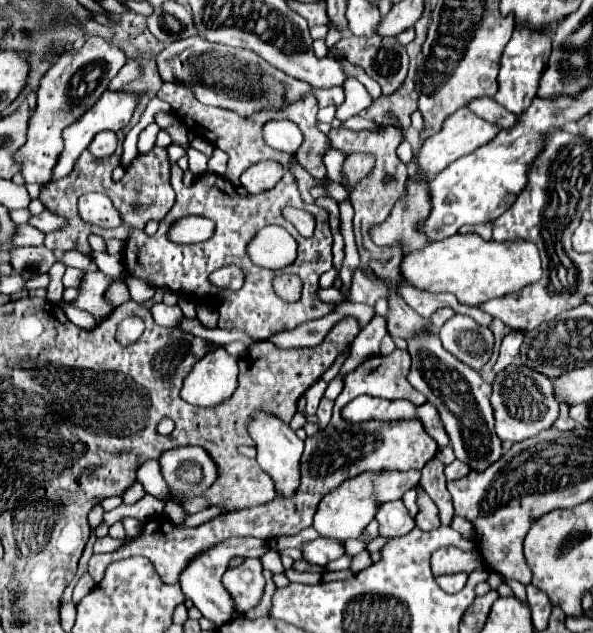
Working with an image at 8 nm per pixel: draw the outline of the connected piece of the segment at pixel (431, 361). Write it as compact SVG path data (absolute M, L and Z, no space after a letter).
M433 327L409 337L407 351L413 361L407 381L417 391L421 391L429 403L437 407L445 431L451 439L455 457L479 473L491 467L495 461L499 461L503 449L501 449L501 439L497 437L493 427L493 409L489 403L491 385L485 383L477 371L467 369L467 365L451 357L451 353L443 349L439 335Z

